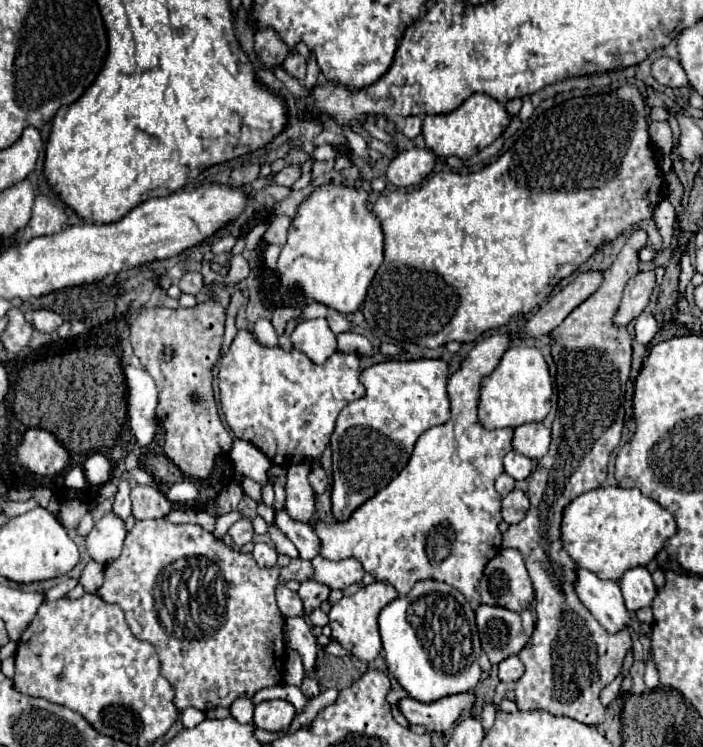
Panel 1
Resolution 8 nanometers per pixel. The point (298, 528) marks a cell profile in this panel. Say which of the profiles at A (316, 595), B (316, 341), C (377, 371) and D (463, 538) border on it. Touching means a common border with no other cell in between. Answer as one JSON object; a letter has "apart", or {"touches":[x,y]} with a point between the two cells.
{"A":"apart","B":"apart","C":"apart","D":{"touches":[316,538]}}

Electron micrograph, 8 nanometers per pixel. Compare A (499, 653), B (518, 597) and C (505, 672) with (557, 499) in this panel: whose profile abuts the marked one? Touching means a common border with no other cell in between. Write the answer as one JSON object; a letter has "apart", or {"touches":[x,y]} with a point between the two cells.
{"A":{"touches":[525,646]},"B":{"touches":[526,568]},"C":{"touches":[524,667]}}

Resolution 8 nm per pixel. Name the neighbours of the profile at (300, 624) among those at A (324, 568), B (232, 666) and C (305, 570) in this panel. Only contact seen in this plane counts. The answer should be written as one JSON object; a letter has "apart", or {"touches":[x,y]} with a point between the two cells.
{"A":"apart","B":{"touches":[283,634]},"C":"apart"}

